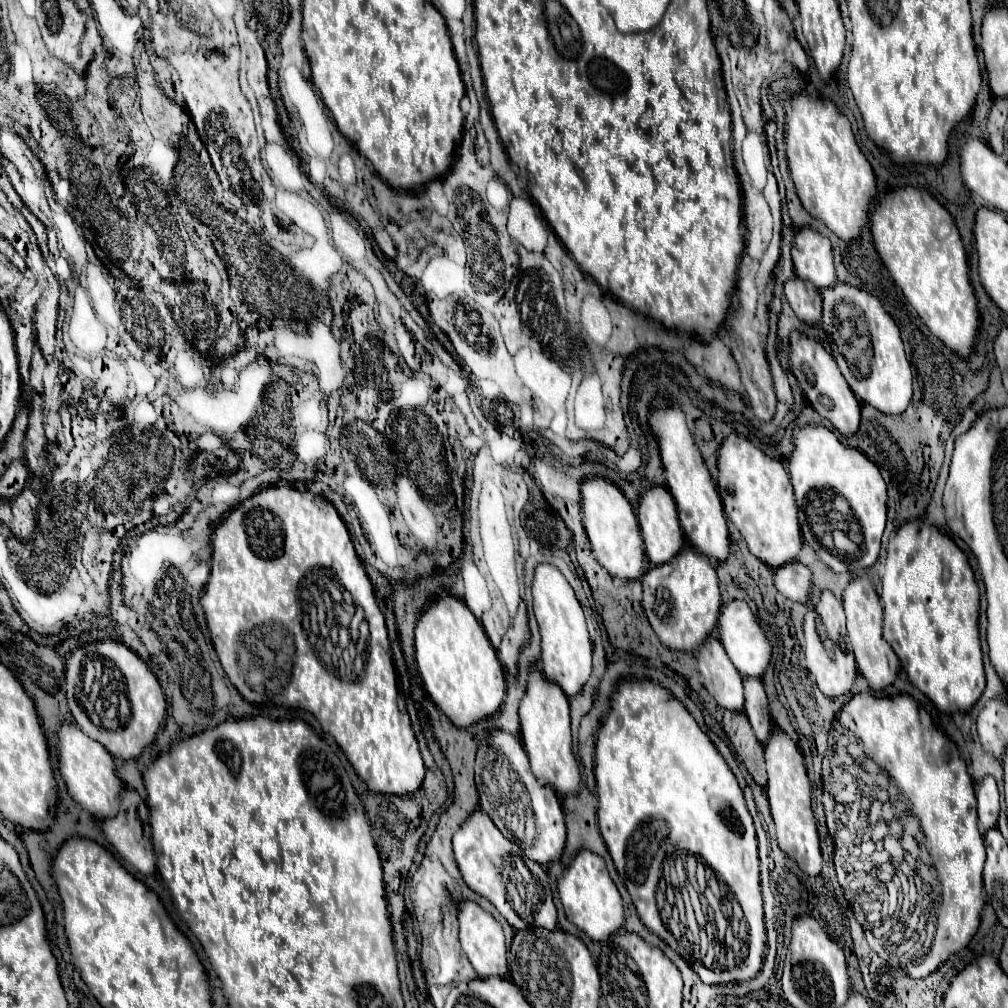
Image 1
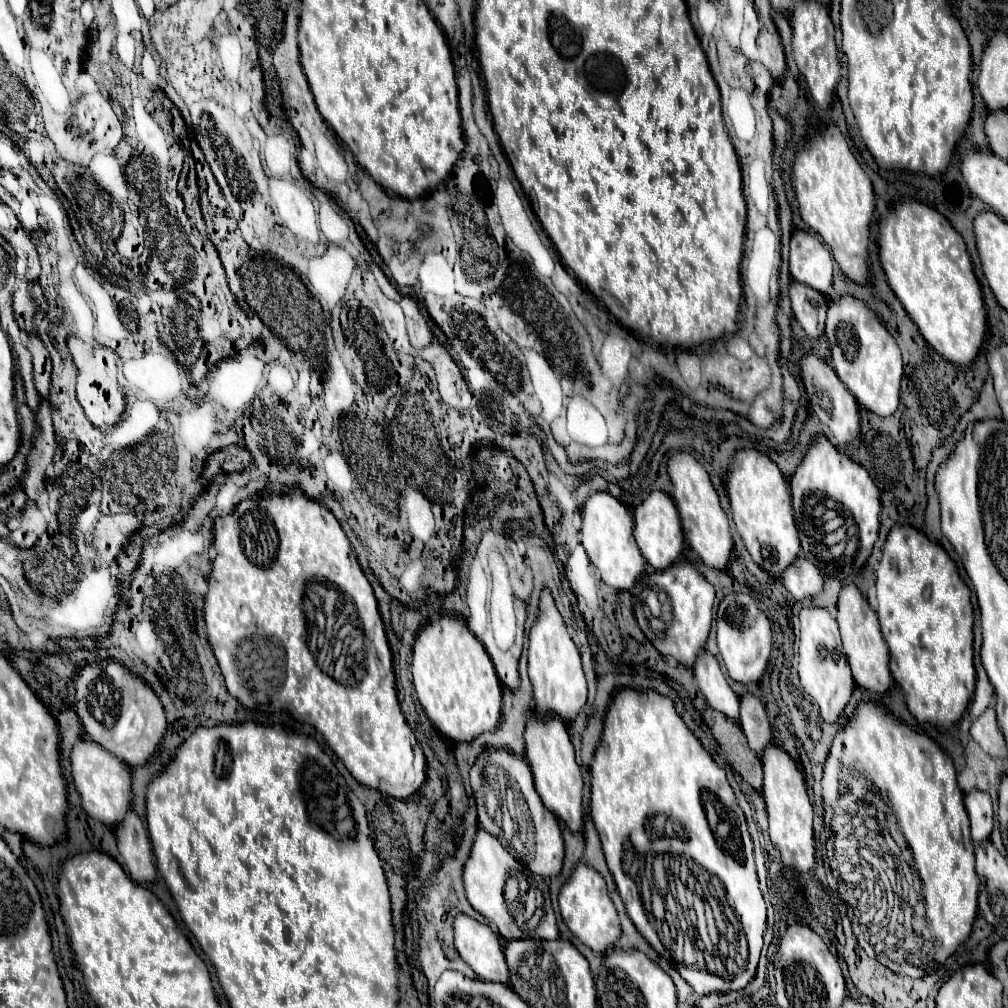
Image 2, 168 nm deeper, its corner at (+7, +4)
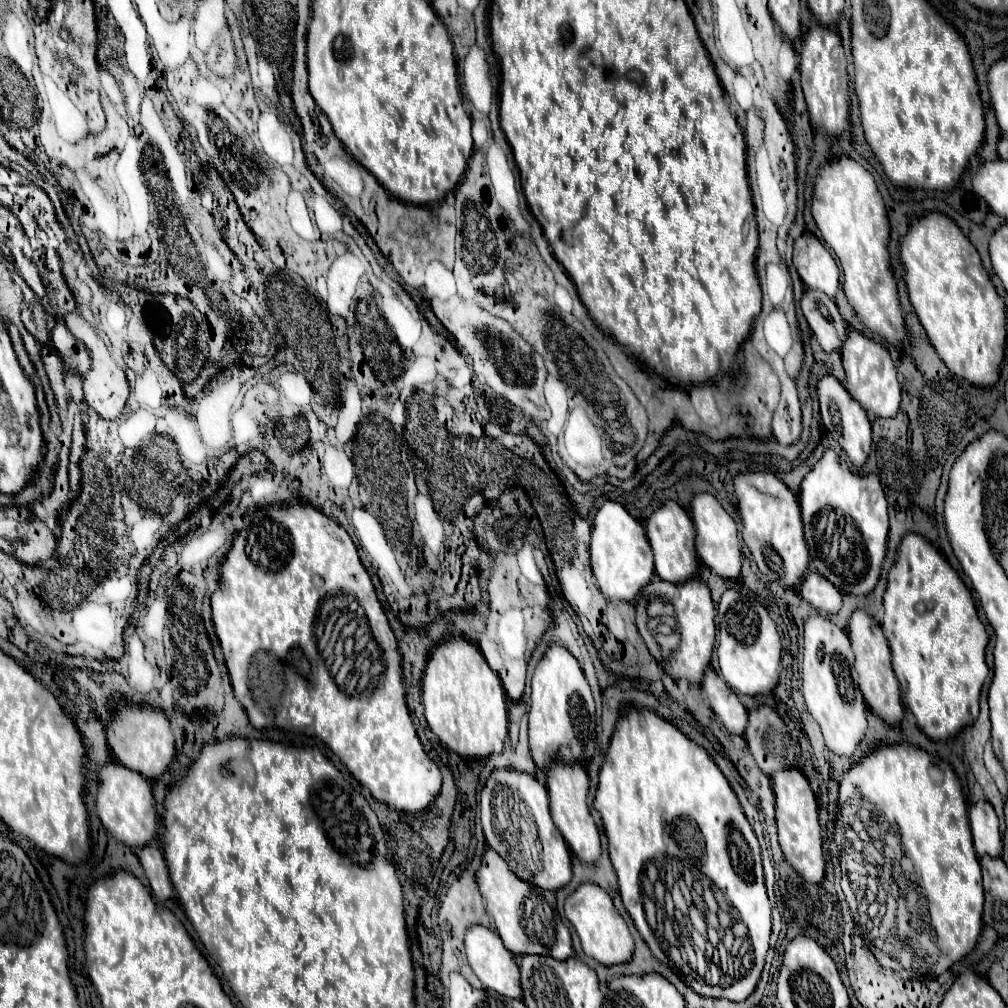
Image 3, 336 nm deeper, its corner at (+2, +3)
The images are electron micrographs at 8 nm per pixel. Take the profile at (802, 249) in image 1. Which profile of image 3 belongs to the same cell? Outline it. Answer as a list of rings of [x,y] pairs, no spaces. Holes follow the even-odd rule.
[[[800,235],[794,241],[794,267],[806,287],[834,297],[838,289],[838,265],[814,235]]]

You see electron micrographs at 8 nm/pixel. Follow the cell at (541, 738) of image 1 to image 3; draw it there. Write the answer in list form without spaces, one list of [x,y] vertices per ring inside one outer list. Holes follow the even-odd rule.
[[[552,763],[546,771],[546,789],[550,797],[550,813],[564,835],[572,853],[584,863],[596,863],[600,857],[600,835],[596,823],[588,811],[586,795],[588,795],[588,775],[584,767],[568,767],[568,763]]]

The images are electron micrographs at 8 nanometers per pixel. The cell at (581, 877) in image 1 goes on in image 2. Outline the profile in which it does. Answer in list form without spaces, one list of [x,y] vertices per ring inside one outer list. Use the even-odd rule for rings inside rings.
[[[579,864],[573,870],[569,882],[559,892],[559,908],[561,908],[561,916],[563,916],[563,922],[567,924],[567,928],[593,952],[605,952],[617,944],[617,940],[621,936],[619,916],[607,894],[605,880],[591,866]]]

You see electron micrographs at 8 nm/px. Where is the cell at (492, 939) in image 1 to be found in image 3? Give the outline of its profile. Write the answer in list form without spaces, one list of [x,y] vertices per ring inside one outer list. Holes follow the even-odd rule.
[[[472,925],[466,931],[466,955],[472,971],[478,975],[482,981],[484,989],[498,991],[500,995],[506,995],[508,999],[520,999],[522,997],[522,987],[520,987],[520,971],[516,965],[514,955],[504,947],[502,939],[498,937],[496,931],[480,925]]]

